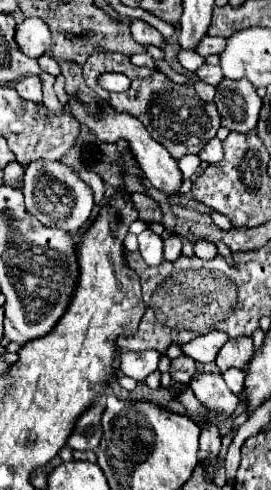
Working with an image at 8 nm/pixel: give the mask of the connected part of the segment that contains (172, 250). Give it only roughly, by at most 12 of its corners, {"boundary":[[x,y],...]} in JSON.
{"boundary":[[174,234],[164,240],[164,258],[182,256],[182,240]]}

